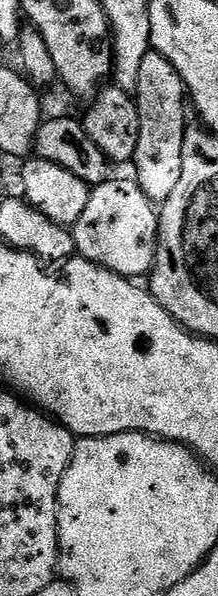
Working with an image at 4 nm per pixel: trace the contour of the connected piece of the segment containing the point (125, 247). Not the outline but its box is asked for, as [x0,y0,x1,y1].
[71,179,159,279]

